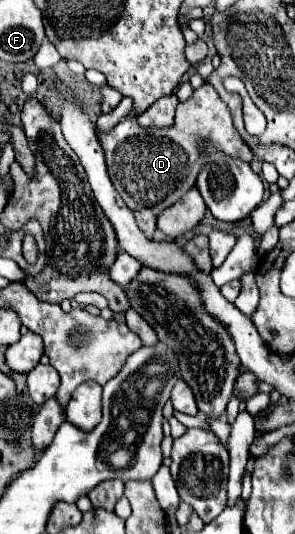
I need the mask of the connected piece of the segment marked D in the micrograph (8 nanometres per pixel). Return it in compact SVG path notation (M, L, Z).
M203 83L203 87L195 89L187 101L179 103L175 123L171 127L141 127L135 115L127 115L111 133L99 135L113 187L119 191L127 207L135 213L139 229L149 239L157 229L157 215L177 203L195 185L197 173L203 165L203 139L209 139L213 145L249 165L253 161L251 149L243 143L233 125L229 107L221 101L217 91L209 83Z

